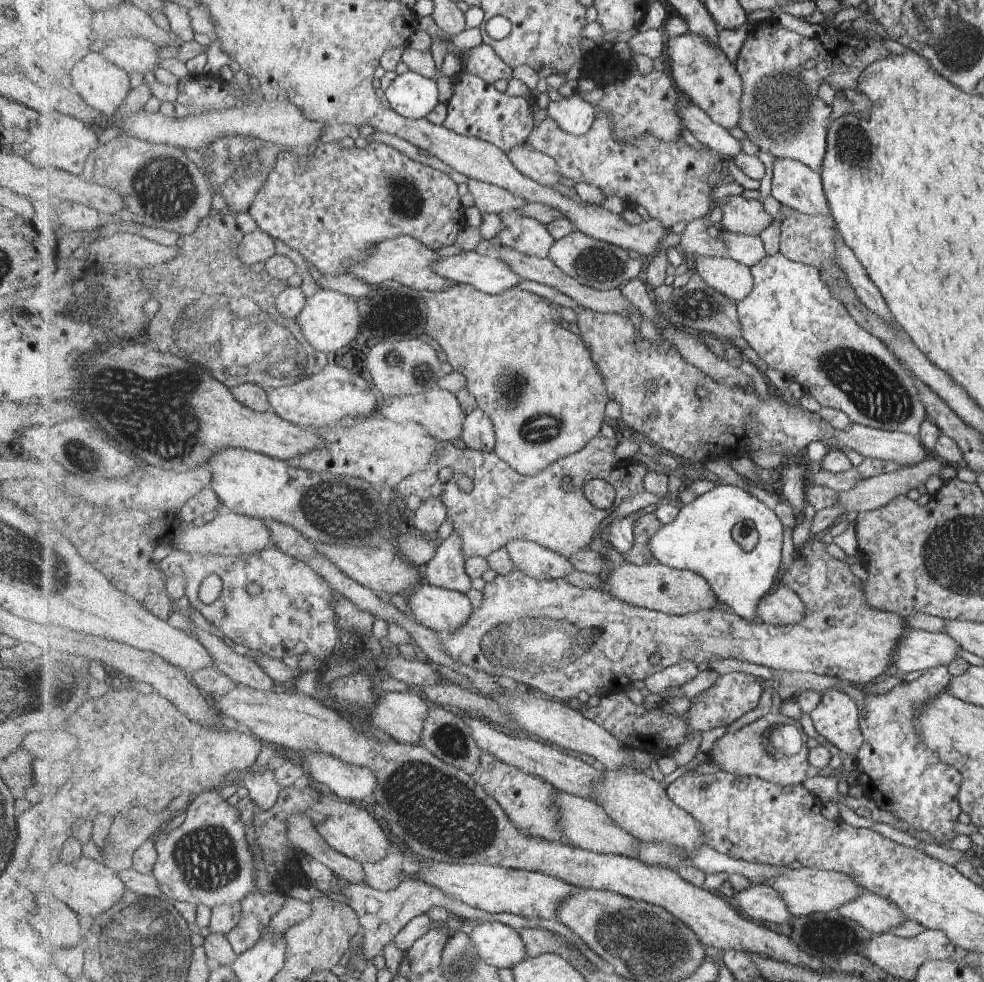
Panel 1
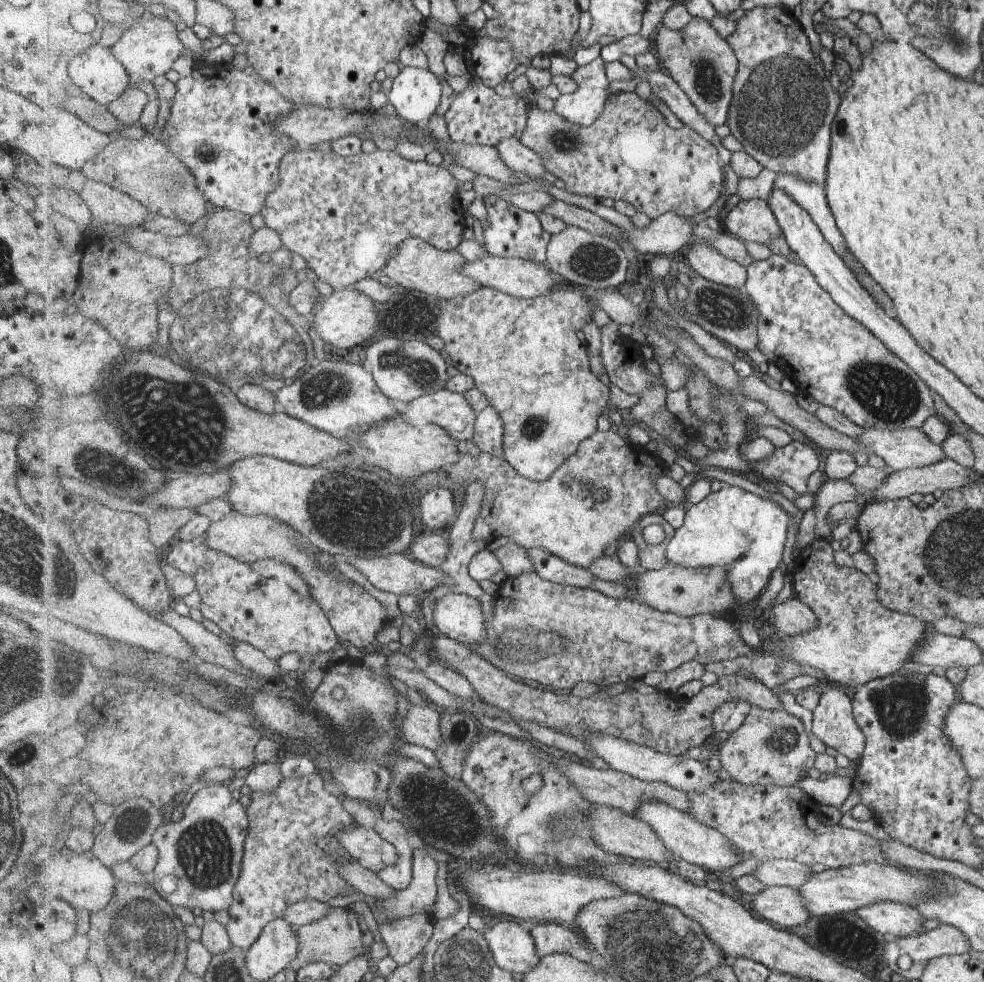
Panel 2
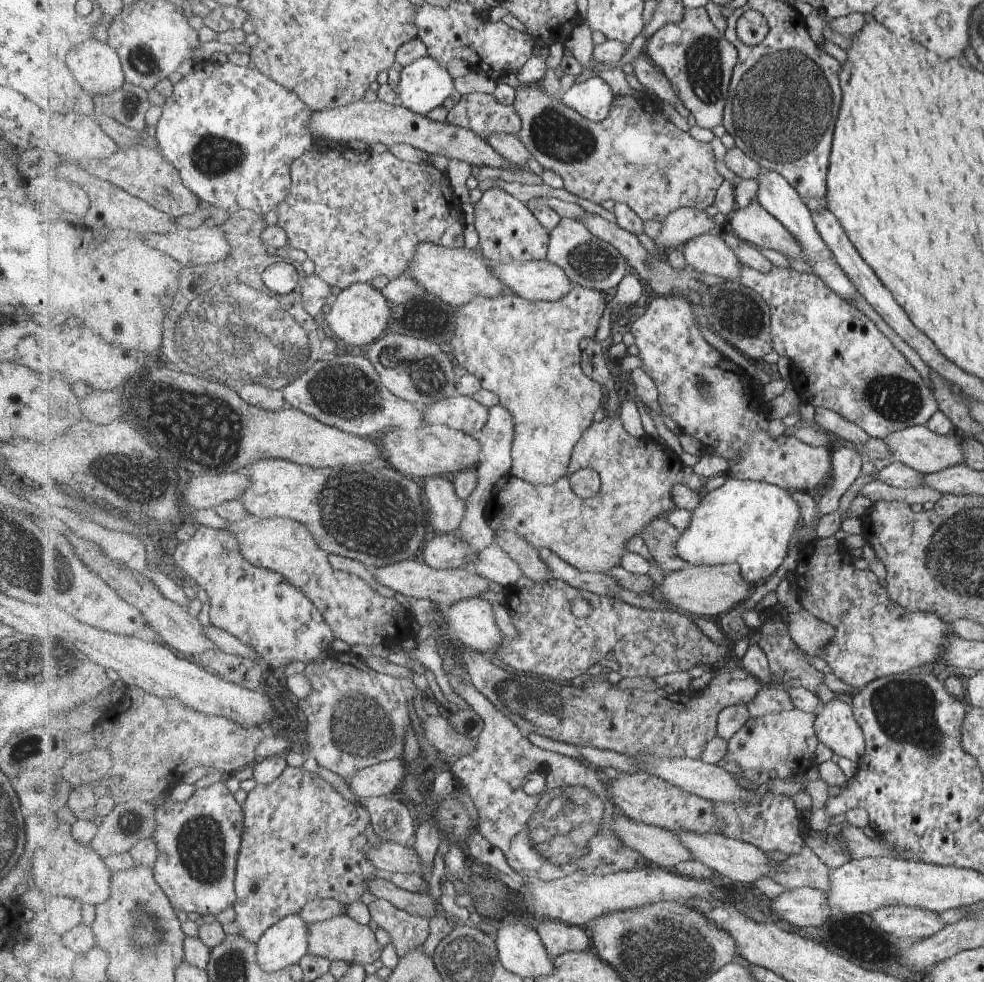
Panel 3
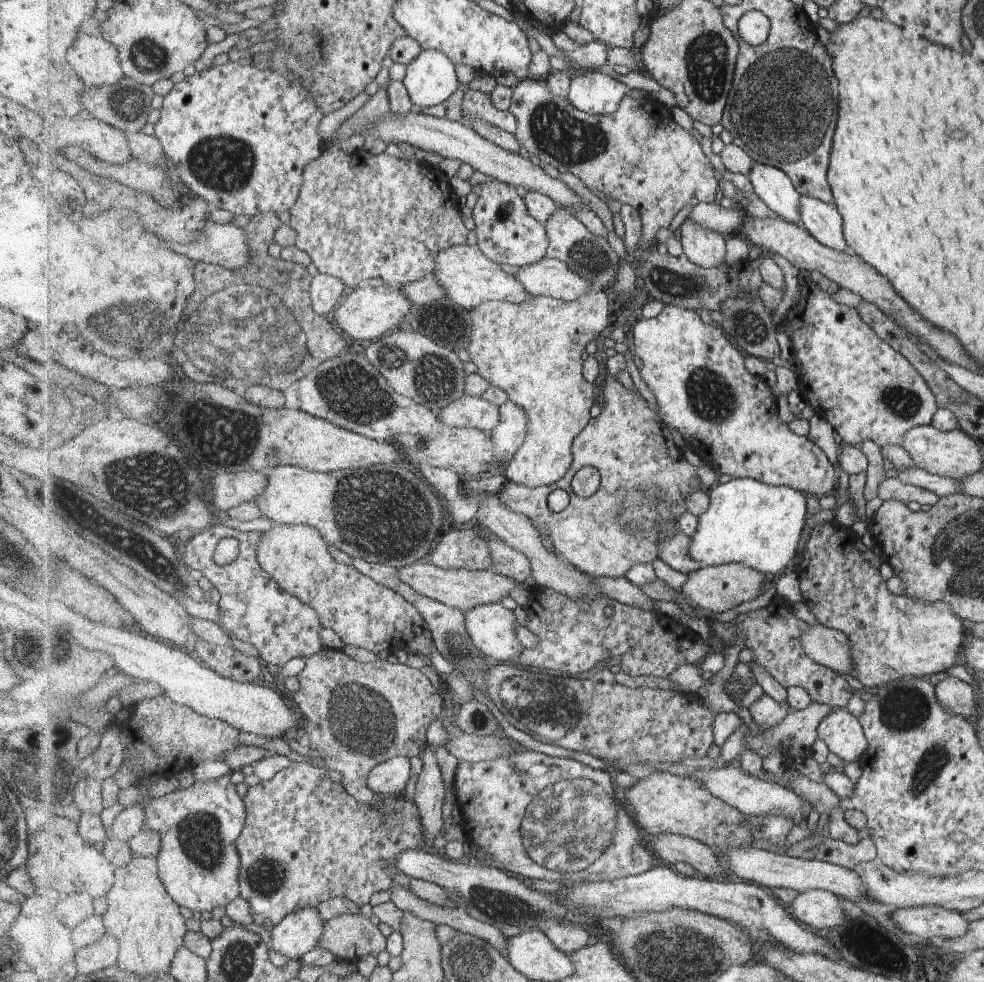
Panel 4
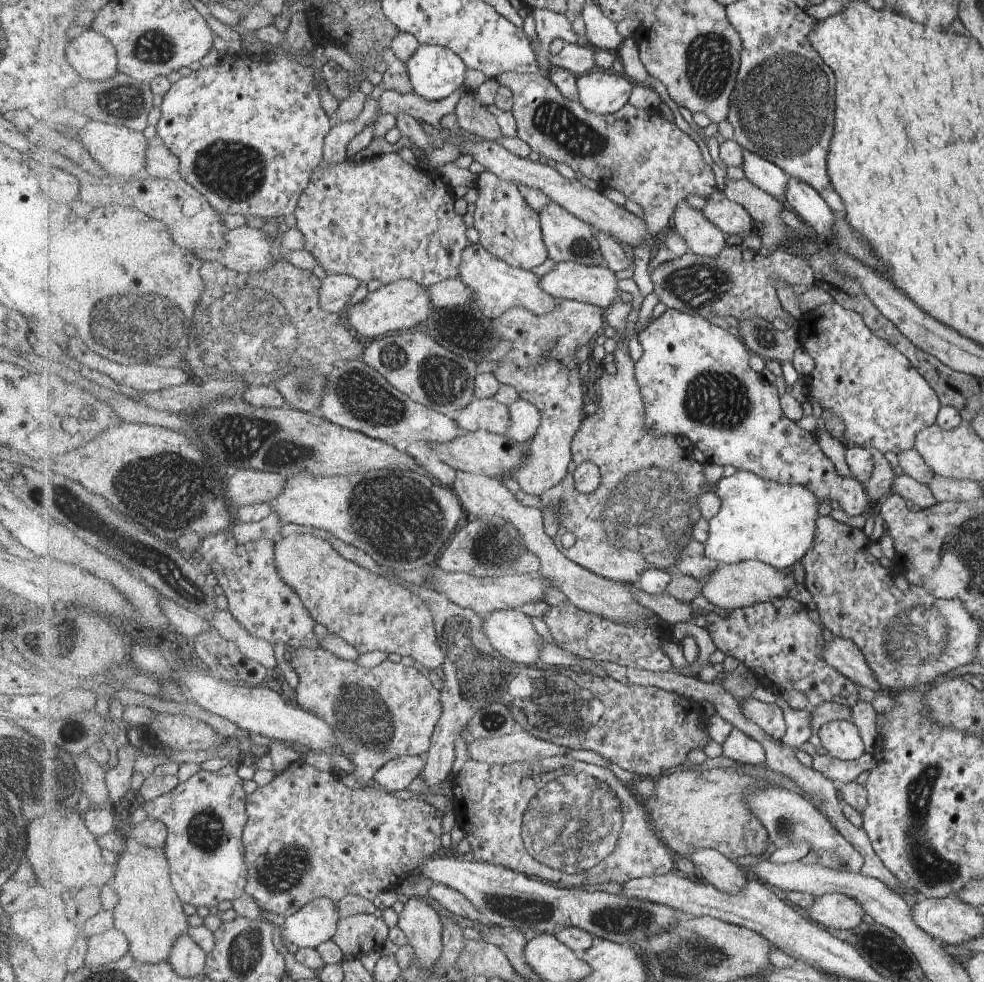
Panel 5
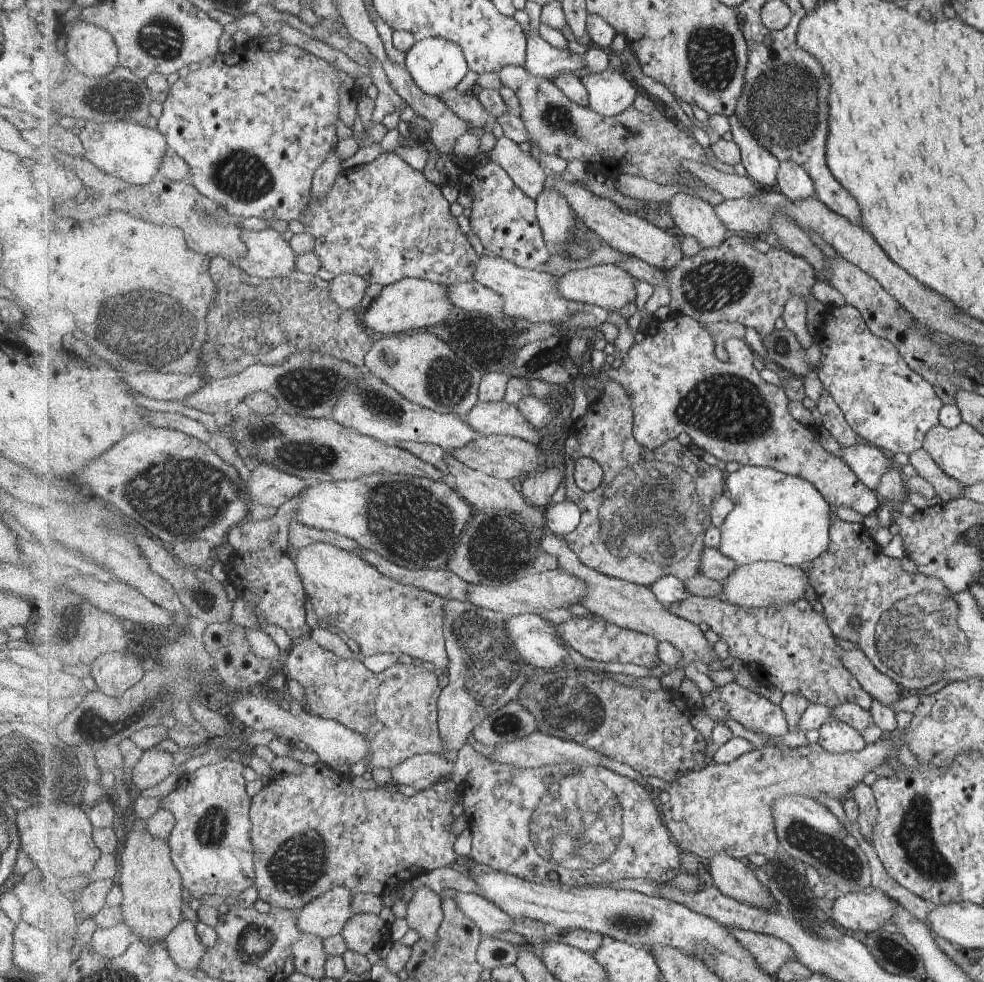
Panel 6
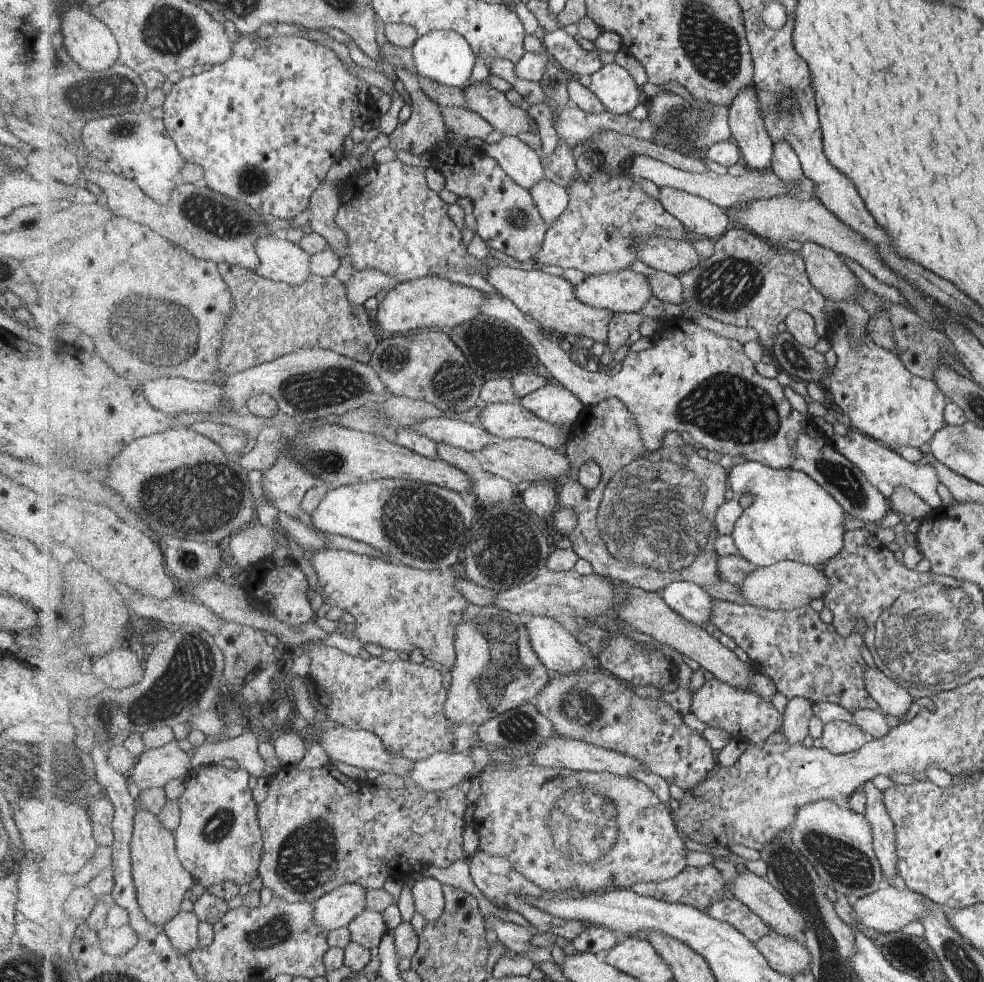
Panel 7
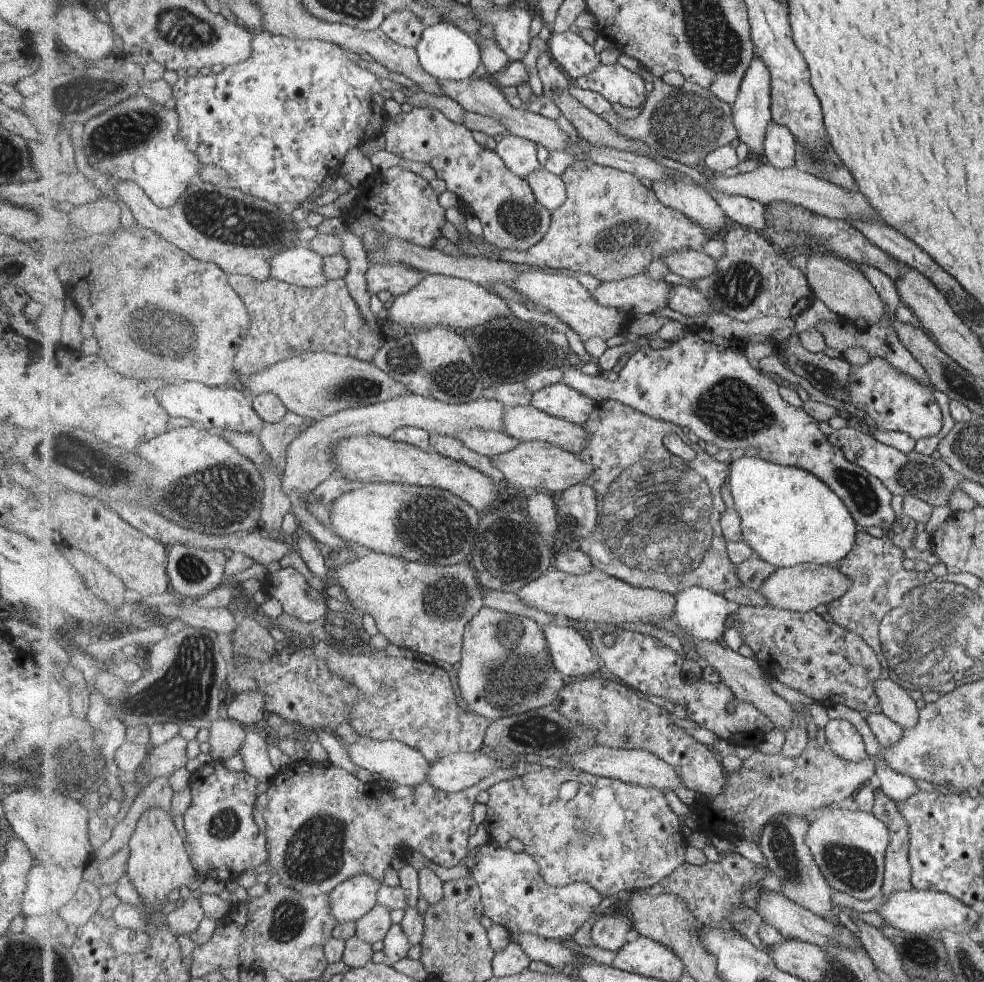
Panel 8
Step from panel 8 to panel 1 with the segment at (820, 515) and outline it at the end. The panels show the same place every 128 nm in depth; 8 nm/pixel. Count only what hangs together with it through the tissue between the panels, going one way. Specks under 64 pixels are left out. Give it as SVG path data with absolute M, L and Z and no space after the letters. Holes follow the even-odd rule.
M734 485L716 486L699 495L691 503L681 505L680 510L679 516L671 524L664 524L663 528L651 538L651 542L649 542L650 557L665 566L693 570L693 572L701 574L703 578L707 578L707 582L711 582L715 596L731 607L741 618L746 618L749 622L762 621L761 616L757 614L759 602L775 584L775 572L779 574L781 560L783 560L783 532L785 532L785 528L783 528L777 512L767 508L761 500L757 500L749 492ZM739 522L753 522L754 528L759 534L758 543L750 552L733 538L733 528Z

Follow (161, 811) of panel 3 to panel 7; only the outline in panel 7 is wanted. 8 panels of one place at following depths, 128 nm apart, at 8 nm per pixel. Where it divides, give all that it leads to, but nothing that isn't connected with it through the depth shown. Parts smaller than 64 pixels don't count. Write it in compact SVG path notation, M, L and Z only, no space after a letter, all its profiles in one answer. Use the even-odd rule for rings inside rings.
M212 765L193 769L184 783L180 804L180 826L175 832L176 850L195 885L205 889L223 882L250 883L259 876L264 841L257 805L249 786L249 771Z

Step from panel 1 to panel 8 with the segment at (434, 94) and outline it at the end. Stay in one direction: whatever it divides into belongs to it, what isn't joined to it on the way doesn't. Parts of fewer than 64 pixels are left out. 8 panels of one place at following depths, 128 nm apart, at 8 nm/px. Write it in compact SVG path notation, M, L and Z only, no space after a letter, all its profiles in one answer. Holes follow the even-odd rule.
M447 20L426 28L416 51L423 68L437 79L457 82L470 79L482 63L482 49L476 40L462 27Z

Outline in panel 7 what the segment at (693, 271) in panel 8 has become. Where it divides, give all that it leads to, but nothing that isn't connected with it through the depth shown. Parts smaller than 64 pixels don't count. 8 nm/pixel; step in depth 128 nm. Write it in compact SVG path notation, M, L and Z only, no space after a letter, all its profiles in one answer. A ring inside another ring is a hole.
M667 236L641 238L637 242L637 256L653 269L675 276L693 270L702 259L691 241Z

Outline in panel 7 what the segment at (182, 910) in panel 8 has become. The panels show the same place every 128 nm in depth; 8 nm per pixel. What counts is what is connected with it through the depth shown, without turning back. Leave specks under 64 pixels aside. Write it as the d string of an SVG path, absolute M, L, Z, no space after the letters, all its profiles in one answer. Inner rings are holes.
M180 911L164 928L167 937L171 940L174 948L181 955L189 956L200 944L200 922L199 916L191 912Z

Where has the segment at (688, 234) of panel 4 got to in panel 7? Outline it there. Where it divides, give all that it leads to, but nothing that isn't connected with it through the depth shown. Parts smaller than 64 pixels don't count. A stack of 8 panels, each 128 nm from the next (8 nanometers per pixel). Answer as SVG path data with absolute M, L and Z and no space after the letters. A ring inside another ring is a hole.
M661 187L659 198L663 206L681 220L687 230L699 236L715 241L729 231L731 218L727 210L703 196L673 187Z

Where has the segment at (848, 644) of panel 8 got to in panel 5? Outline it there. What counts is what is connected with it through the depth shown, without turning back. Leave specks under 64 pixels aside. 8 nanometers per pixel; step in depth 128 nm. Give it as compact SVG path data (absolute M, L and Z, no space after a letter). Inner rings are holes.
M639 587L634 589L633 594L639 604L659 614L668 624L702 622L717 649L723 650L726 656L743 661L758 675L765 674L781 692L803 692L809 698L811 707L831 702L852 707L857 700L861 700L857 695L858 684L825 662L823 650L827 648L827 642L823 638L823 630L815 620L811 620L811 611L805 604L795 598L776 598L752 607L732 610L729 616L722 618L711 611L699 615L691 609L691 602L683 602L675 596L653 596Z

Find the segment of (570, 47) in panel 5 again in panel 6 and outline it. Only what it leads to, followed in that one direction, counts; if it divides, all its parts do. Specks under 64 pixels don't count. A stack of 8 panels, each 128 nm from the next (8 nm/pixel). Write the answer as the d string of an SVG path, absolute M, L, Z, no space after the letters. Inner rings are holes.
M525 27L528 38L525 70L533 76L555 80L563 72L583 74L585 60L583 54L575 54L563 49L553 48L547 40L530 27Z

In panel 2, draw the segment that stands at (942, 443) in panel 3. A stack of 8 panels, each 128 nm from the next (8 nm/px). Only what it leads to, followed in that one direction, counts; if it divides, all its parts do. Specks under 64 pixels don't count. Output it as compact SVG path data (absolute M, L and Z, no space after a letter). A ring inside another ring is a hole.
M920 428L897 429L897 430L871 430L865 429L858 442L865 448L869 448L875 455L882 458L891 471L909 470L909 468L923 468L931 466L943 460L943 448L941 444L931 442Z

